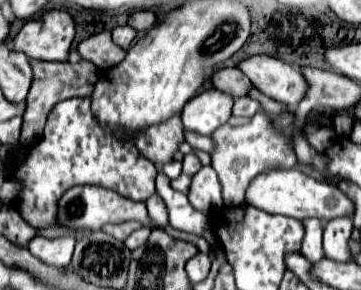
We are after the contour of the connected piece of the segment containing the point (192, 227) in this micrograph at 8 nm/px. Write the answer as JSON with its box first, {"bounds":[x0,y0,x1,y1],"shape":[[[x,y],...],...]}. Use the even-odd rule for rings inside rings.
{"bounds":[157,173,207,235],"shape":[[[161,173],[157,175],[157,195],[165,201],[165,207],[167,207],[167,213],[169,213],[169,225],[173,229],[201,235],[207,217],[201,211],[193,209],[187,195],[177,193],[169,185],[169,179]]]}

